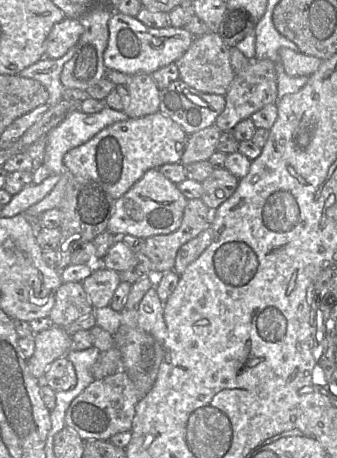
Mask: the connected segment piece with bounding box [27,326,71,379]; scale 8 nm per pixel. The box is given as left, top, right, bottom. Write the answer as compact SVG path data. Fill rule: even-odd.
M52 326L34 334L35 350L27 360L30 373L42 379L49 365L66 356L70 350L71 336L63 327Z

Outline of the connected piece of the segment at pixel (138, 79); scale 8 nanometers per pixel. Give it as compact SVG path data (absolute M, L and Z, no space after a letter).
M136 74L126 85L128 99L123 110L129 118L140 118L159 111L160 89L149 74Z

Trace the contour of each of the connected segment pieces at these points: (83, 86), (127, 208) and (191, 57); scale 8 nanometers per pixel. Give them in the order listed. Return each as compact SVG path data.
M95 5L79 18L84 32L76 45L75 55L64 64L60 75L60 81L66 89L86 91L105 77L104 51L108 45L108 22L114 12L116 10L108 6Z
M158 168L149 169L125 194L116 199L107 231L116 237L132 235L142 239L170 234L179 228L187 201L177 185Z
M217 32L196 37L175 63L180 80L207 94L224 96L235 77L230 63L230 47Z

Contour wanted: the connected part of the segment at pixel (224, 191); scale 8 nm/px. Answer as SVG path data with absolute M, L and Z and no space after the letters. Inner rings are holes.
M226 168L214 169L201 182L203 203L215 211L225 200L232 196L238 186L239 179Z

